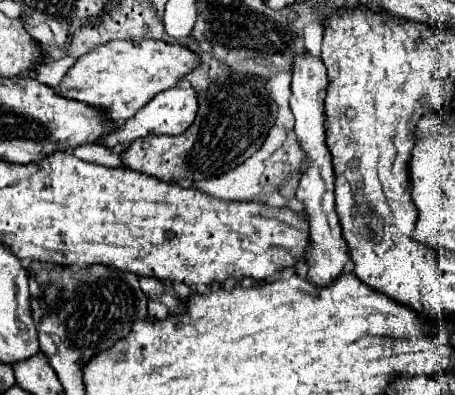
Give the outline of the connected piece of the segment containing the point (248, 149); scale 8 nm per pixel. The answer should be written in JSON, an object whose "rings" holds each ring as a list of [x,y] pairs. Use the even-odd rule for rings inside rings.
{"rings":[[[232,74],[214,82],[200,94],[198,116],[192,126],[180,136],[146,136],[134,140],[120,160],[130,170],[140,170],[162,182],[200,182],[220,176],[246,162],[260,150],[270,128],[276,122],[278,106],[266,90],[264,80],[252,80],[246,74]]]}

